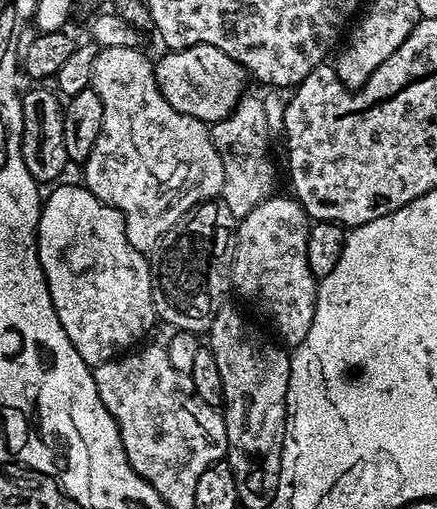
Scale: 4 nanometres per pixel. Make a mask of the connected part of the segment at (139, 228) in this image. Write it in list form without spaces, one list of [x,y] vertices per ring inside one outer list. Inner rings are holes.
[[[101,47],[96,56],[96,64],[94,65],[94,80],[92,88],[100,96],[100,104],[104,104],[104,124],[100,128],[100,136],[96,136],[96,144],[92,148],[92,152],[86,158],[84,163],[84,185],[97,196],[101,202],[108,204],[112,208],[116,208],[122,213],[122,219],[126,225],[126,235],[132,244],[132,248],[149,252],[154,249],[155,244],[159,242],[164,235],[176,223],[199,202],[208,202],[217,199],[222,193],[222,185],[224,184],[224,164],[220,164],[220,156],[216,152],[216,148],[210,139],[210,126],[202,122],[199,118],[185,115],[184,112],[178,112],[176,108],[172,108],[168,100],[162,94],[157,86],[157,76],[155,74],[155,63],[146,59],[142,55],[141,49],[132,47]]]

